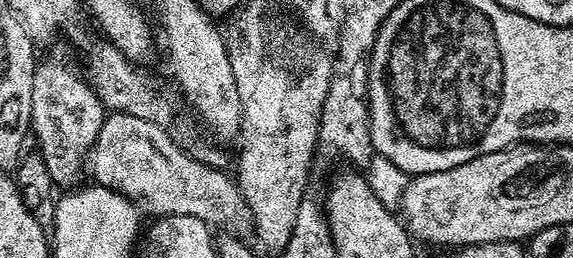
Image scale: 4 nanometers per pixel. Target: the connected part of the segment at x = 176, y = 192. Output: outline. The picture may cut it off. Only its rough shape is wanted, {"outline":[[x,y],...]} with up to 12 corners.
{"outline":[[112,111],[92,145],[95,184],[153,218],[252,225],[225,170],[162,127]]}

